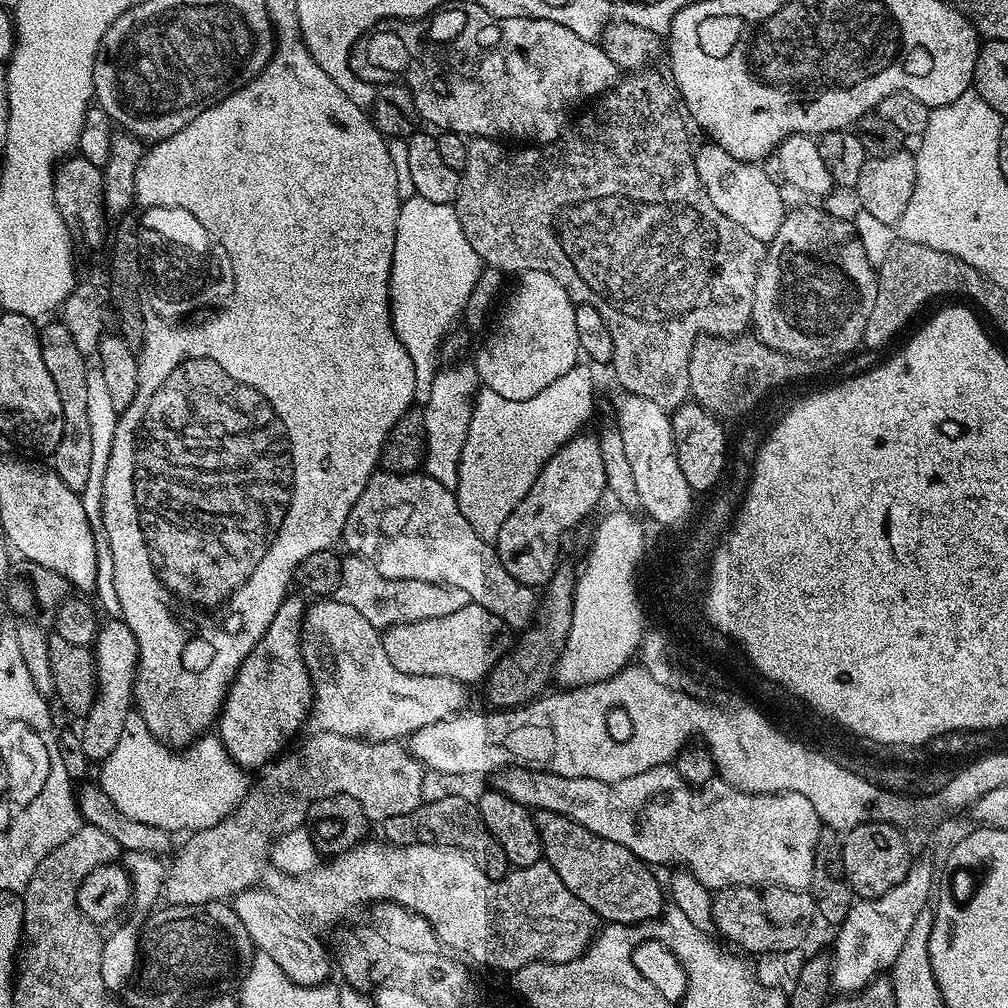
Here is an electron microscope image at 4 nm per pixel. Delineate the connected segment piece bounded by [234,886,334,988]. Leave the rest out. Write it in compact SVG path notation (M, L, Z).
M260 886L246 888L243 892L236 893L234 907L238 918L242 918L242 926L246 926L253 945L274 958L286 978L290 978L298 986L311 988L329 979L328 971L333 971L334 968L329 949L327 952L323 942L316 937L319 935L303 920L290 914L290 910L286 910L286 906L282 906L282 902L274 898L274 894Z

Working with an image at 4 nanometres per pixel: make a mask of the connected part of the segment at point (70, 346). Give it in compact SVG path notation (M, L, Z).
M52 318L47 321L48 325L39 329L40 345L42 346L42 358L46 362L46 368L50 370L50 378L54 378L54 386L58 390L58 398L62 398L62 416L64 418L64 437L58 442L58 446L50 453L51 471L58 474L58 478L62 478L62 482L66 482L66 486L70 486L70 490L74 490L80 494L86 486L87 478L90 476L90 460L91 460L91 442L90 442L90 423L89 423L89 407L86 406L86 380L90 369L89 362L85 353L78 350L78 346L74 346L74 338L70 338L70 330L66 330L64 321L59 318Z

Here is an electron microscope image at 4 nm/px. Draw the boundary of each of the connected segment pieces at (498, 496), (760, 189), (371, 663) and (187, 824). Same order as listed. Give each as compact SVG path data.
M578 362L558 382L546 386L542 394L522 402L502 398L502 394L494 394L486 387L477 391L454 491L466 522L483 540L495 541L502 522L520 505L544 464L591 418L592 395L596 392L591 370L587 363Z
M704 142L694 152L698 178L702 178L702 186L706 194L710 194L710 202L730 218L730 222L738 222L746 234L754 234L754 238L770 242L778 234L786 215L784 196L778 185L772 181L770 173L759 163L734 158L722 146Z
M320 598L307 605L300 627L300 645L312 679L312 707L306 724L313 733L400 742L422 726L469 707L469 685L454 678L402 674L386 658L380 638L378 629L343 599Z
M138 714L128 715L126 726L122 726L122 734L118 737L118 746L114 746L114 751L103 760L99 768L100 788L106 792L107 797L114 802L114 806L119 811L135 822L158 827L169 834L184 831L188 834L201 832L203 828L209 828L222 822L248 795L250 787L250 780L244 777L247 775L242 771L240 765L228 755L224 745L215 735L207 735L195 746L179 752L169 748L158 738L154 738L154 734L150 734L146 722Z

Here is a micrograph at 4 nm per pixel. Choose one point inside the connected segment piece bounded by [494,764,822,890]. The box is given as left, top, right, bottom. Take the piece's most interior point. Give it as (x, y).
(724, 838)

